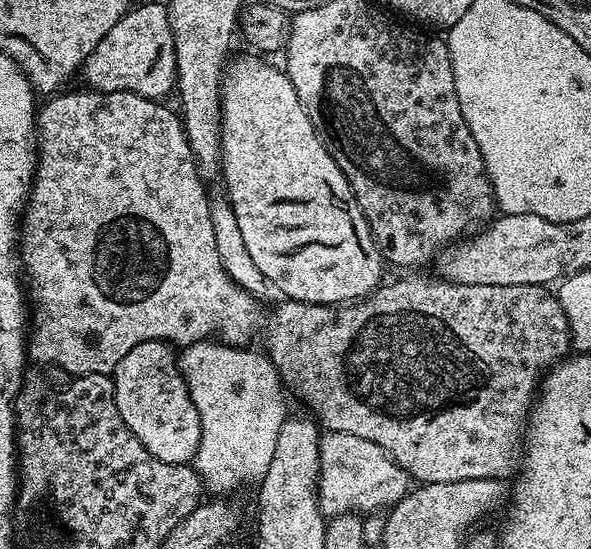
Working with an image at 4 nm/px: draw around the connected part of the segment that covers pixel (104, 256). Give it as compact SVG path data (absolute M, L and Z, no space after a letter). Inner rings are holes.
M81 87L78 93L58 92L56 95L50 96L49 101L40 106L37 111L37 170L33 173L33 187L29 191L29 199L25 203L25 212L19 221L19 261L23 266L24 276L27 278L27 297L31 302L31 328L27 333L27 349L37 361L46 361L49 365L58 365L61 369L66 369L69 375L80 375L83 373L108 373L112 374L113 368L123 359L123 355L127 351L131 351L133 347L138 347L139 343L147 343L148 340L166 341L173 347L184 347L186 345L194 345L196 341L208 341L213 338L220 339L226 345L236 345L245 347L250 344L249 341L257 333L257 328L265 329L265 345L269 357L273 361L273 366L277 369L277 376L281 378L286 386L289 385L309 404L312 414L315 414L316 420L330 433L344 433L347 425L345 425L345 416L349 413L349 404L353 401L353 413L357 417L353 417L349 421L348 428L355 435L359 435L359 439L367 439L367 443L375 443L375 447L383 447L383 451L404 473L409 474L414 482L430 485L431 483L455 483L463 479L506 479L518 472L519 466L523 461L523 442L527 437L527 422L529 420L529 411L533 407L535 394L539 388L539 382L558 361L562 360L570 352L571 342L573 340L573 332L569 330L567 323L567 315L563 311L563 307L559 303L556 292L550 291L543 285L516 285L515 287L487 287L486 285L468 285L467 283L451 283L450 281L442 281L440 279L432 279L433 281L424 281L421 277L409 277L406 281L393 281L382 284L373 290L368 297L361 298L360 301L346 303L344 305L312 305L311 303L303 303L302 301L282 300L282 305L277 305L269 314L261 313L261 305L254 294L240 289L231 279L229 272L223 267L223 263L219 259L219 251L215 247L215 231L213 223L215 214L209 206L209 197L205 194L206 182L200 173L197 172L197 161L193 157L193 152L189 146L189 140L185 135L185 127L182 124L180 116L176 112L173 113L161 101L152 101L143 95L135 95L131 91L111 91L110 93L100 93L98 89ZM353 361L358 365L358 369L353 369Z

